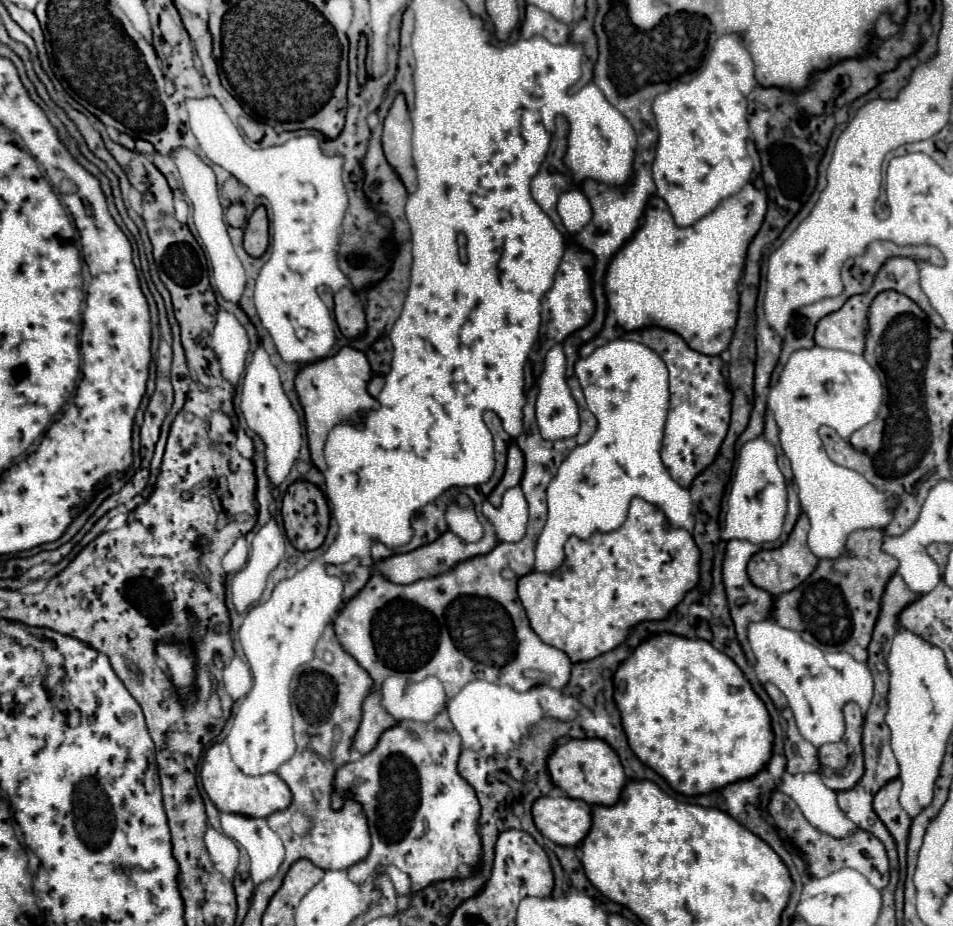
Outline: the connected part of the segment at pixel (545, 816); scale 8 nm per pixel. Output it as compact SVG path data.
M543 796L533 804L533 822L551 842L577 846L591 828L591 806L575 798Z

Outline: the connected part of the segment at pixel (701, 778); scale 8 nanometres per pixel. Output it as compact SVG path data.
M667 632L649 634L649 638L619 664L613 684L613 698L631 750L681 794L707 794L733 780L745 780L745 776L753 776L753 772L759 772L765 766L765 760L769 760L773 732L765 704L753 692L737 664L707 640L691 640Z

